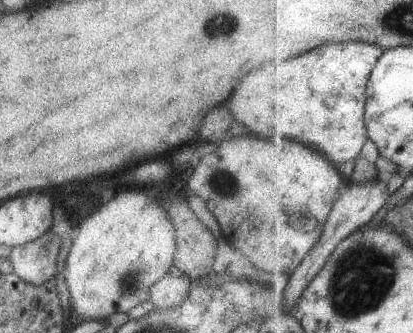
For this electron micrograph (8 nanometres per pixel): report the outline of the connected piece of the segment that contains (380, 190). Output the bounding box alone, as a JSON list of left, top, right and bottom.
[284,175,391,315]

